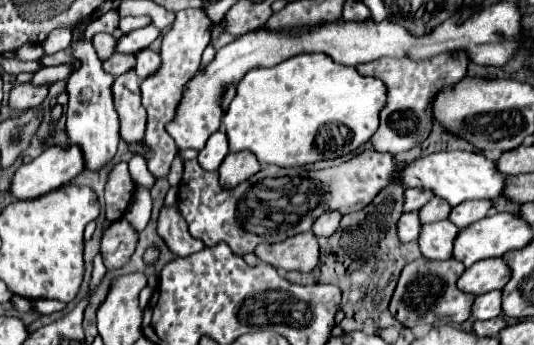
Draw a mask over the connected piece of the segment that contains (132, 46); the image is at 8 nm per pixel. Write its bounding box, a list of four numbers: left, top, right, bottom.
[117,24,161,54]

